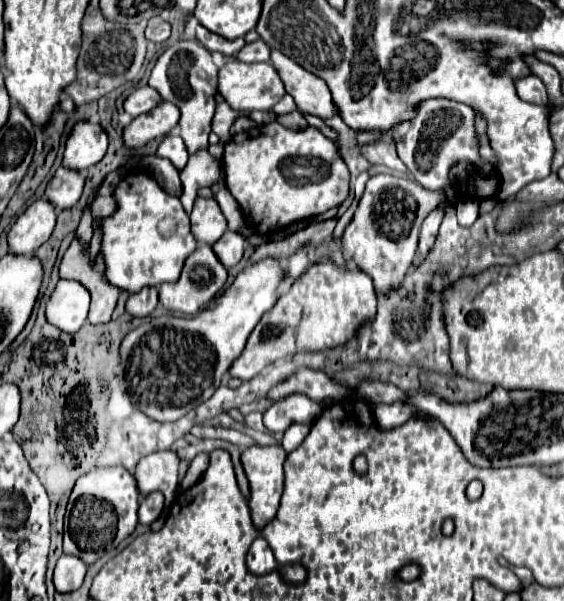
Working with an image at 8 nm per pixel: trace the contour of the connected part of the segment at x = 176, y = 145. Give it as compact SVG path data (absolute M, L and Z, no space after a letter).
M169 134L169 136L165 136L165 138L163 138L163 142L159 144L159 148L157 148L155 156L171 160L171 162L173 162L173 166L175 166L177 170L183 170L183 166L187 164L187 158L189 158L187 148L185 148L185 144L183 140L181 140L181 136L177 136L177 134Z

